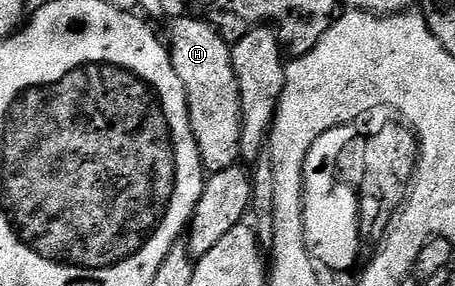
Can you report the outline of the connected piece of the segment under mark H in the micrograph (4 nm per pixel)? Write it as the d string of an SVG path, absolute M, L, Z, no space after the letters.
M200 17L200 19L176 19L172 23L172 43L170 39L170 50L172 53L172 64L174 69L178 73L178 77L182 81L182 85L186 89L188 94L188 108L192 111L192 132L196 138L196 144L198 145L198 153L200 154L200 160L204 166L205 172L211 173L213 171L221 171L222 169L230 169L237 166L240 159L240 138L242 137L242 119L244 113L240 108L240 90L238 89L238 77L234 73L234 61L232 60L232 47L229 40L225 39L207 18Z

